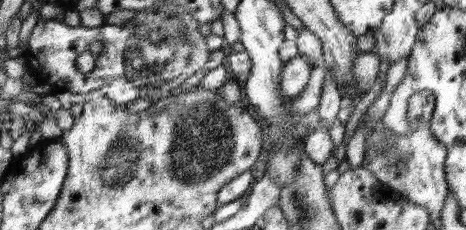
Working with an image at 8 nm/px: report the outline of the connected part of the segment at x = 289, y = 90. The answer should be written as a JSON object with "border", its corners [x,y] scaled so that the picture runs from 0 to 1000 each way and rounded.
{"border":[[[637,239],[633,252],[609,274],[609,300],[601,322],[601,396],[614,430],[637,417],[657,387],[667,304],[674,278],[652,243]]]}

